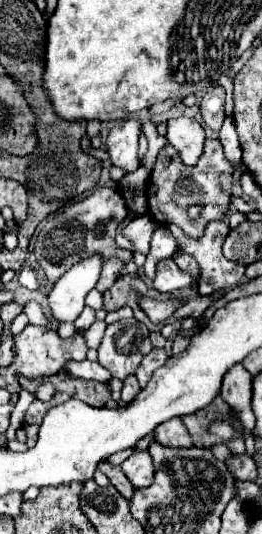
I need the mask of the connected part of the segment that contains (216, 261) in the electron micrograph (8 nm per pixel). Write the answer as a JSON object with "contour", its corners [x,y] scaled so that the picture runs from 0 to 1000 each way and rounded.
{"contour":[[[798,414],[767,444],[737,448],[706,440],[676,421],[645,421],[687,466],[737,478],[767,496],[763,552],[805,552],[821,541],[874,541],[927,526],[927,496],[905,496],[851,481],[844,459],[874,436],[859,414]]]}

